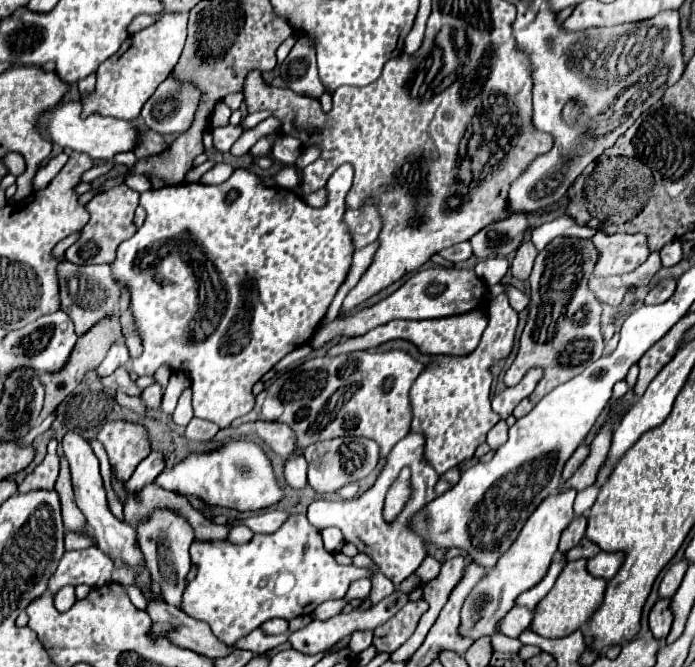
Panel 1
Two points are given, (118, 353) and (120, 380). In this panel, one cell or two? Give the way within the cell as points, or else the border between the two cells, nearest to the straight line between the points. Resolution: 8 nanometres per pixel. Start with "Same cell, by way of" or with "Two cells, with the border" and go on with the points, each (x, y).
Two cells, with the border (99, 377), (104, 378), (105, 376), (111, 375), (113, 372), (115, 372), (116, 369), (122, 368), (123, 366), (126, 367)

